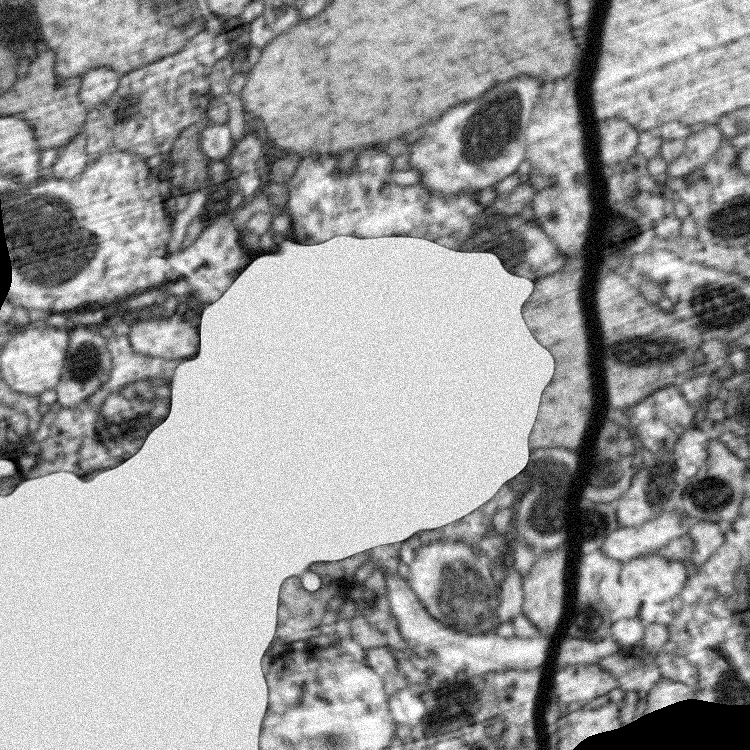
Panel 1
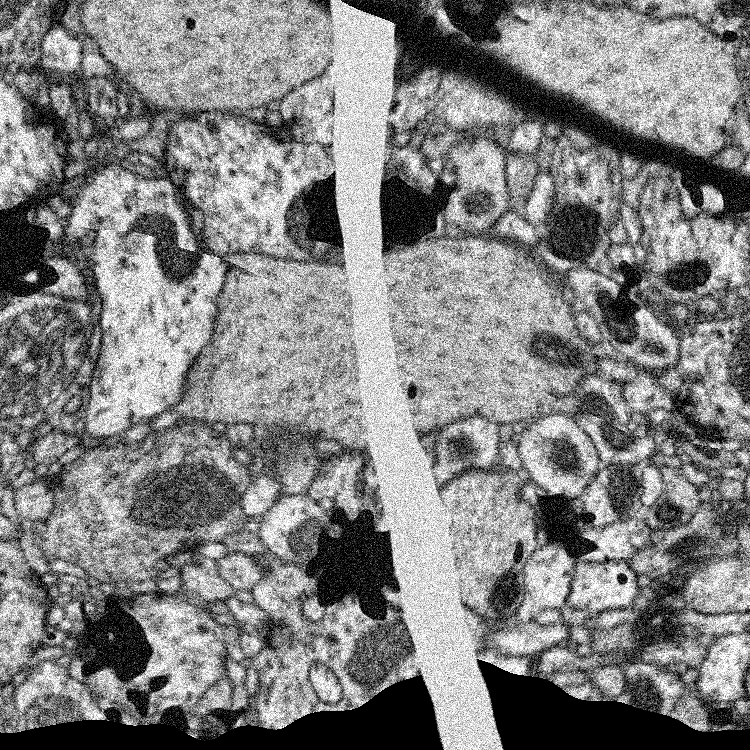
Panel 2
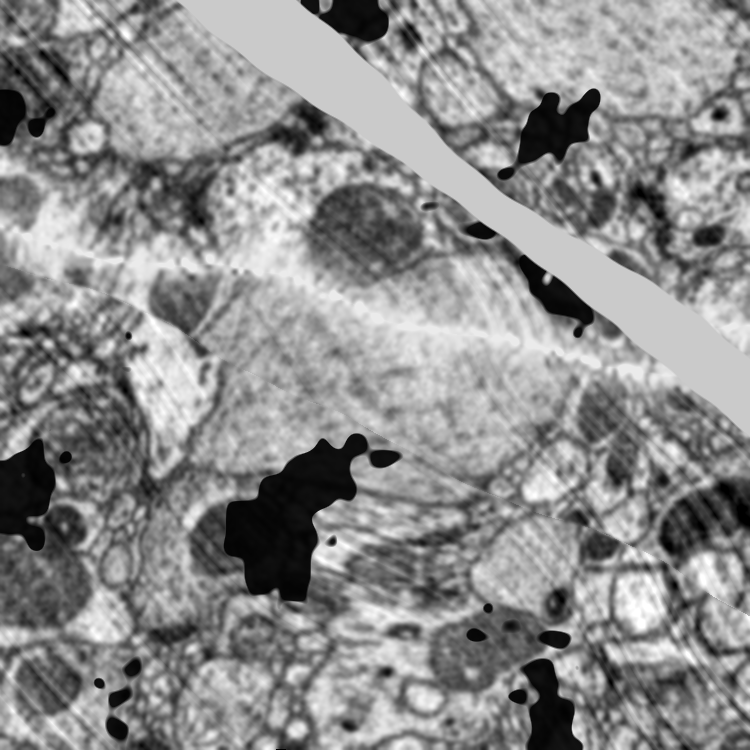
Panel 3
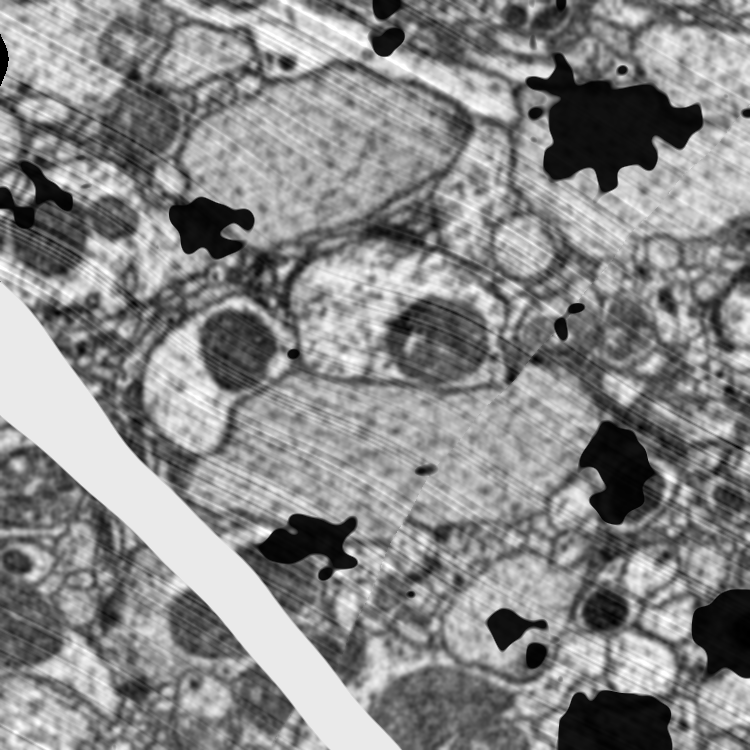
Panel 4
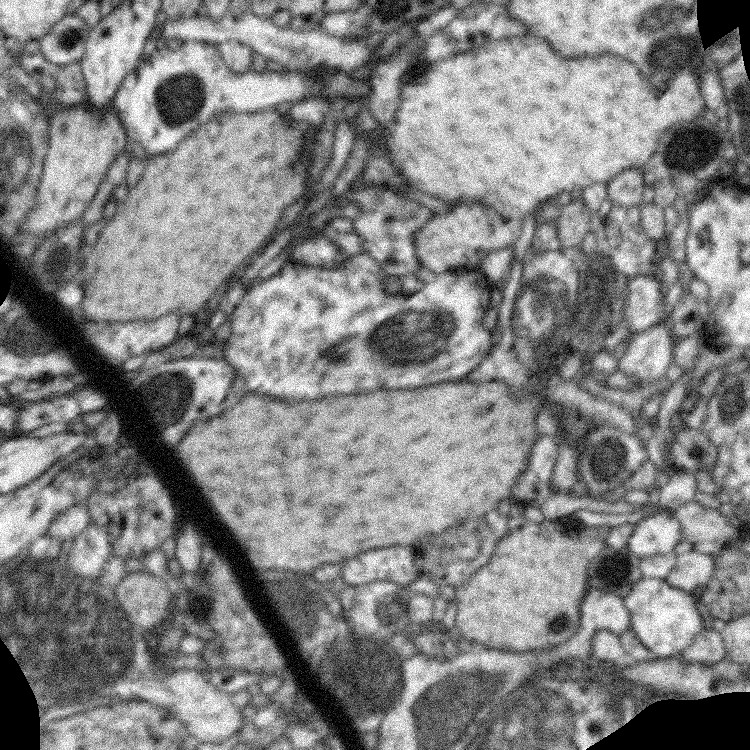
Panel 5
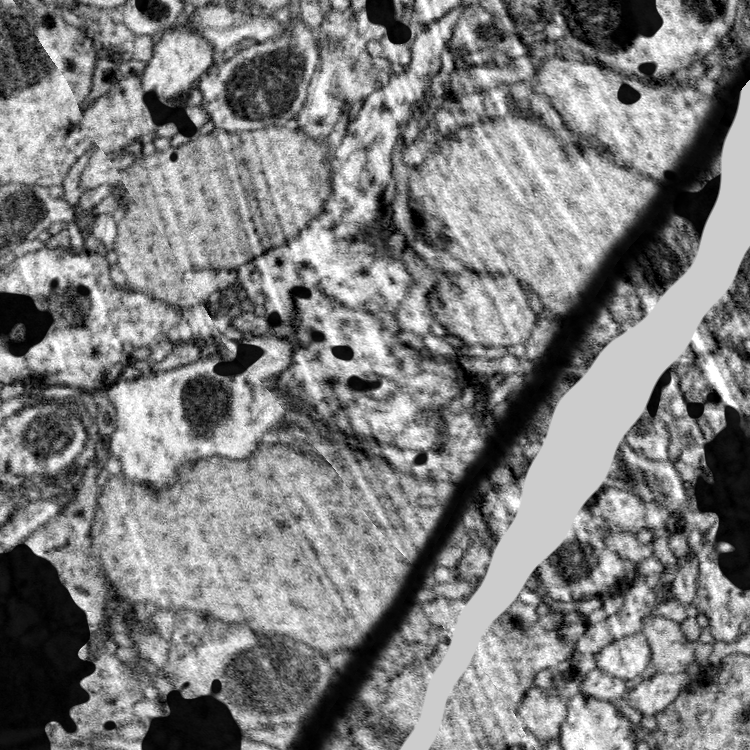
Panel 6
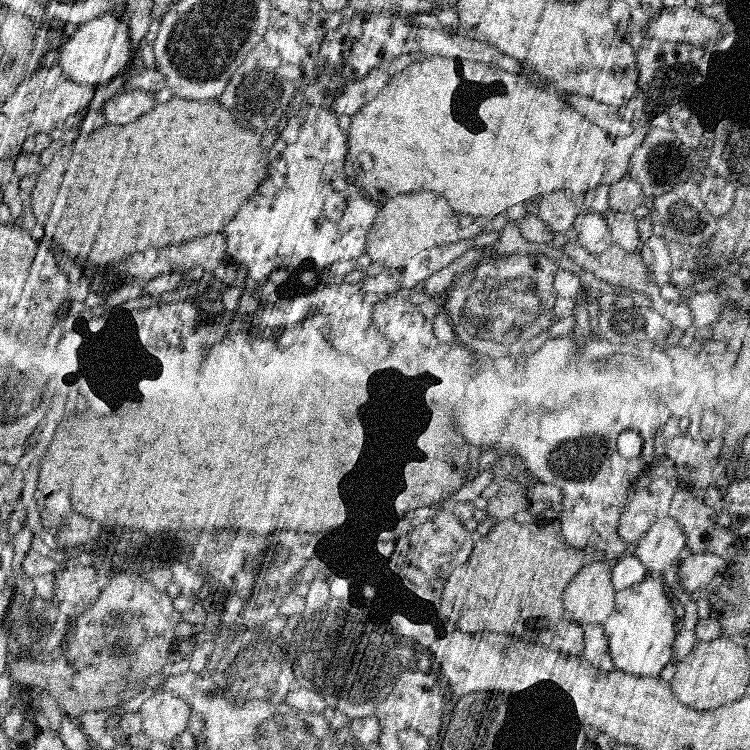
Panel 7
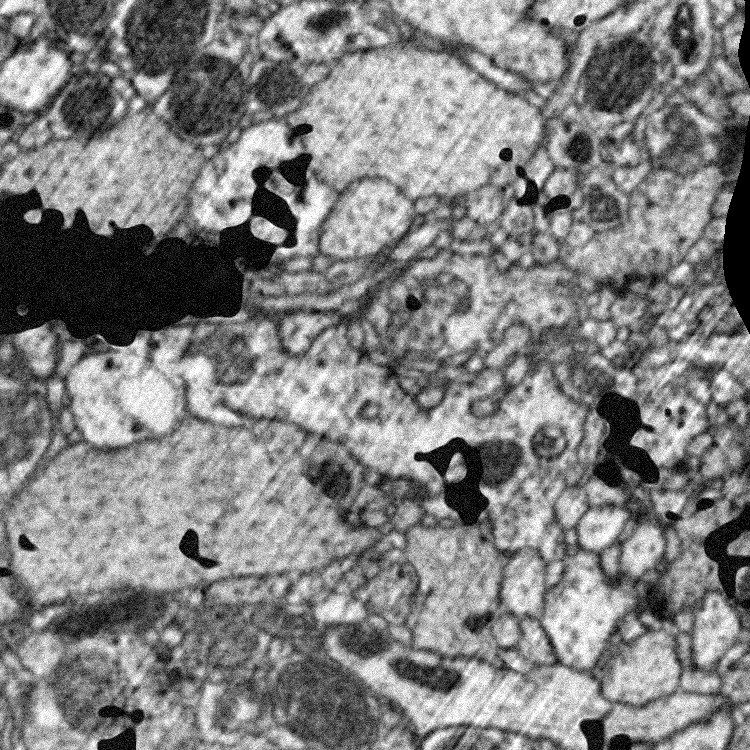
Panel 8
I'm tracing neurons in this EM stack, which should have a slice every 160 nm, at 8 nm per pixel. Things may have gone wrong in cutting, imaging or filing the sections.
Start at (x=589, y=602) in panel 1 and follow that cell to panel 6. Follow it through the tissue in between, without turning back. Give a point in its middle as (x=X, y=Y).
(x=488, y=716)

